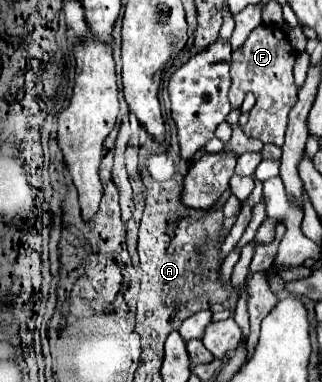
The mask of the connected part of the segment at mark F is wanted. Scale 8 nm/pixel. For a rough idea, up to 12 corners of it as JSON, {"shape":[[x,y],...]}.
{"shape":[[260,25],[232,53],[230,103],[256,96],[248,137],[284,144],[296,50]]}

